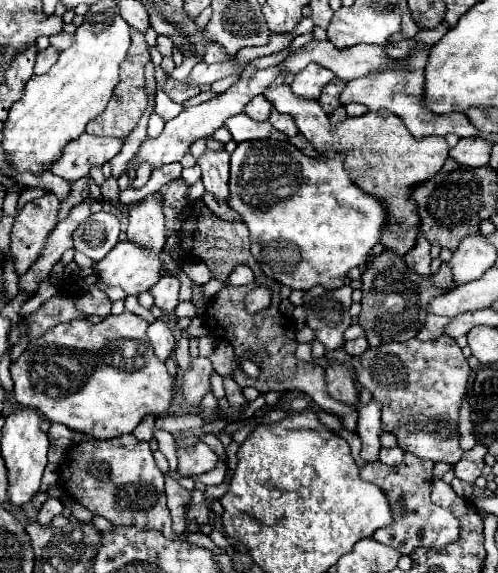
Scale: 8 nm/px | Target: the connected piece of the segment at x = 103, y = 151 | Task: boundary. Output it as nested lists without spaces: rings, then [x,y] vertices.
[[[83,133],[81,137],[69,141],[63,149],[63,155],[59,161],[53,163],[51,173],[67,179],[67,181],[77,181],[85,177],[91,167],[101,167],[109,159],[113,159],[123,141],[113,139],[113,137],[95,137],[89,133]]]

